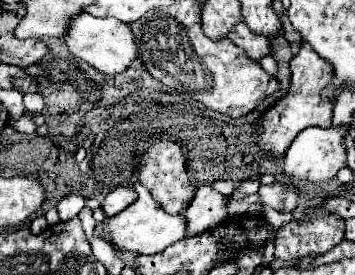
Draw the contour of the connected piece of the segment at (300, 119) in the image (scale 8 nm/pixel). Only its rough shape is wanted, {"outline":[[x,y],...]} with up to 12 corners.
{"outline":[[308,43],[290,61],[290,89],[244,141],[280,157],[306,127],[332,127],[320,89],[332,67]]}

